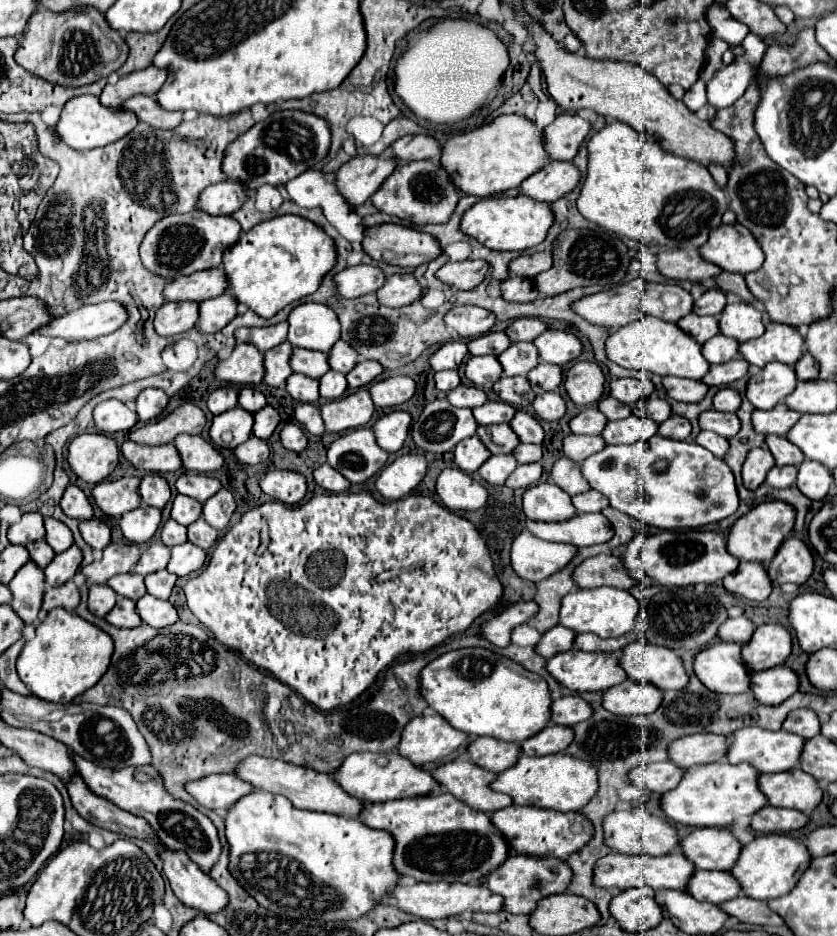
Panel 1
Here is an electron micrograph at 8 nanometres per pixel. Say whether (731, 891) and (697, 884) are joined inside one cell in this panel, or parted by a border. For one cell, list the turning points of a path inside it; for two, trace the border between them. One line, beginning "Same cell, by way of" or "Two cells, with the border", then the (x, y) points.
Same cell, by way of (722, 892)

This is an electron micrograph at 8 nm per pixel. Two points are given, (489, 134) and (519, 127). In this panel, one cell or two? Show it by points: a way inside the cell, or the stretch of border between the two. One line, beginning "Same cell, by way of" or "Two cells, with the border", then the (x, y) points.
Same cell, by way of (504, 128)

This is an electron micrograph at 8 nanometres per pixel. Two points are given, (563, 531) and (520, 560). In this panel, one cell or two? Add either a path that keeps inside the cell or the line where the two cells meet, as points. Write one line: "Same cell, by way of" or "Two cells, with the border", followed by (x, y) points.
Two cells, with the border (525, 529), (527, 529), (531, 534), (533, 534), (534, 537), (540, 538), (542, 541), (565, 543), (566, 545), (576, 546), (578, 549)

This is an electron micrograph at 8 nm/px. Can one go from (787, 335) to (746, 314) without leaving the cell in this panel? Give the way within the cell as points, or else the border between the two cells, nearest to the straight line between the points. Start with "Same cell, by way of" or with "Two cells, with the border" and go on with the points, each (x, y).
Two cells, with the border (740, 343), (745, 343), (749, 340), (760, 338), (765, 333), (766, 322)

